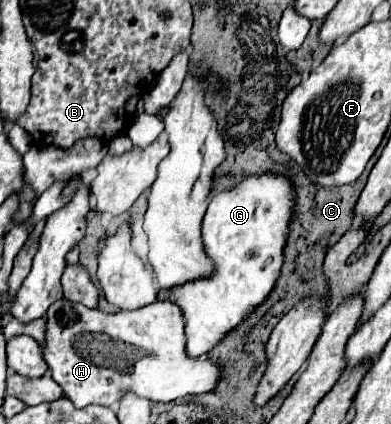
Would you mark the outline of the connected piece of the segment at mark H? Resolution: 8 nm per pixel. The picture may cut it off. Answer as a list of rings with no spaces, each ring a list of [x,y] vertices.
[[[60,299],[50,305],[46,313],[46,331],[44,331],[42,357],[50,367],[52,379],[64,389],[64,395],[76,405],[114,405],[120,401],[122,391],[132,389],[136,395],[152,401],[176,401],[186,395],[214,393],[222,367],[214,361],[188,357],[186,355],[186,335],[184,335],[184,313],[172,301],[158,299],[148,307],[134,311],[120,311],[106,315],[98,309],[88,309],[82,303],[72,303]]]

